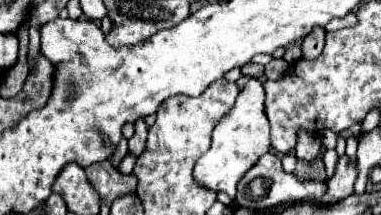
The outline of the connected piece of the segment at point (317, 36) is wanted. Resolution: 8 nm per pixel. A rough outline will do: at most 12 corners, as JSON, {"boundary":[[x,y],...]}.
{"boundary":[[324,29],[302,41],[302,59],[316,59],[324,47]]}

